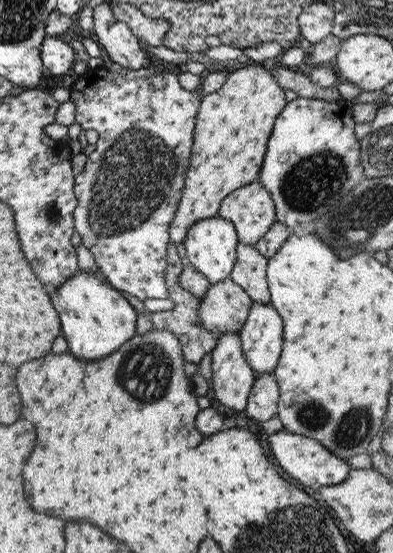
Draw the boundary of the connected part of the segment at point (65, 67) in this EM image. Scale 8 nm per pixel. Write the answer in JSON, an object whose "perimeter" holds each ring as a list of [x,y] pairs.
{"perimeter":[[[46,37],[39,49],[40,61],[52,75],[70,73],[77,57],[67,43],[63,43],[56,37]]]}

